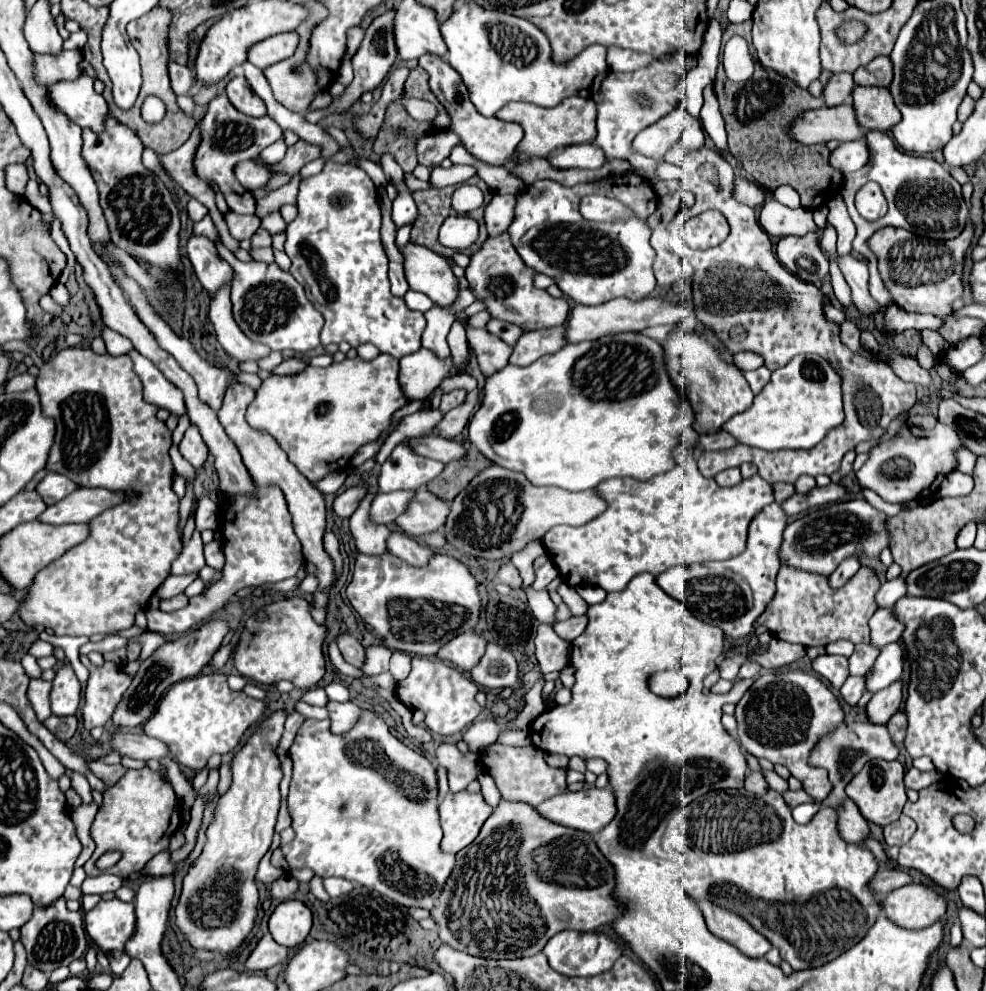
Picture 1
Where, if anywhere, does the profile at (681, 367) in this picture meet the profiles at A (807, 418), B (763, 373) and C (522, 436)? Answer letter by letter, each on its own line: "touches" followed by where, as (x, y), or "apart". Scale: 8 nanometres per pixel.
A: touches (738, 413)
B: touches (748, 384)
C: touches (694, 416)

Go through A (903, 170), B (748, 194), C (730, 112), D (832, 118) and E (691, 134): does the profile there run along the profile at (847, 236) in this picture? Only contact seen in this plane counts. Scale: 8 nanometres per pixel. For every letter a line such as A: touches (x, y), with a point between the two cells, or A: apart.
A: touches (850, 218)
B: apart
C: touches (831, 198)
D: apart
E: apart

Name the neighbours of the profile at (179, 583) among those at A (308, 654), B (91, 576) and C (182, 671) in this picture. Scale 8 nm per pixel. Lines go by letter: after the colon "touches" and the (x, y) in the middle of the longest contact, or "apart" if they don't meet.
A: apart
B: touches (162, 582)
C: apart

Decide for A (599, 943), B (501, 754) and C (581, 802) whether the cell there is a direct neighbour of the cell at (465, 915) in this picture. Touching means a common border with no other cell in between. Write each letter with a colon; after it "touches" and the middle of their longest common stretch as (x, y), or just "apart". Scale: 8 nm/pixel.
A: touches (565, 930)
B: touches (520, 800)
C: touches (561, 824)

